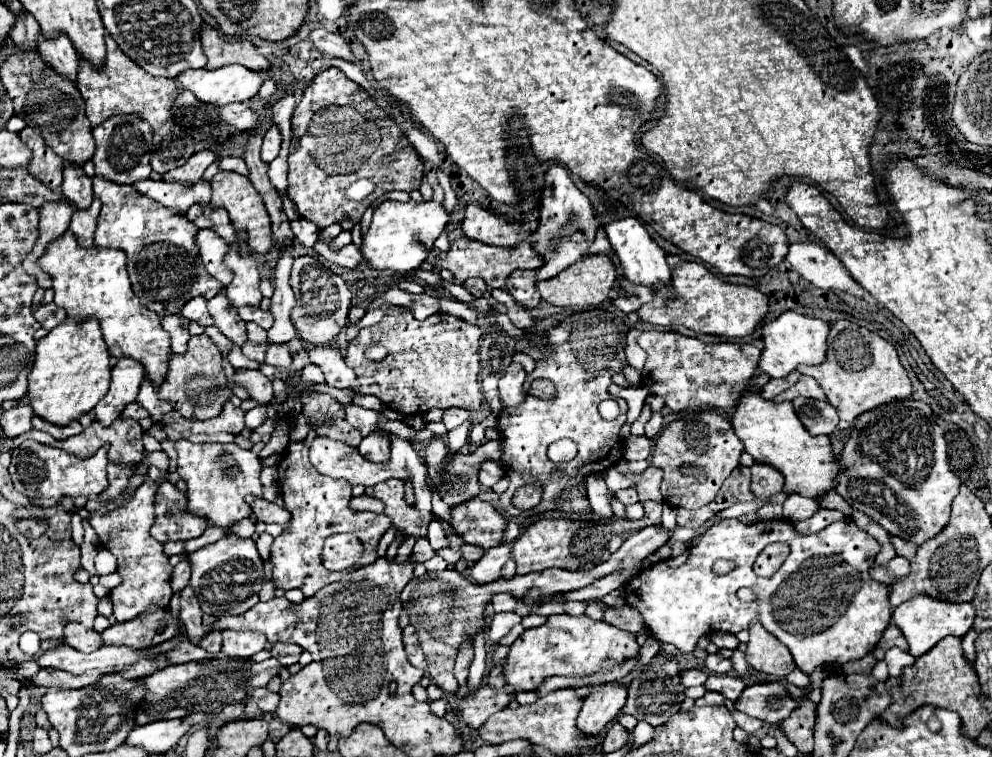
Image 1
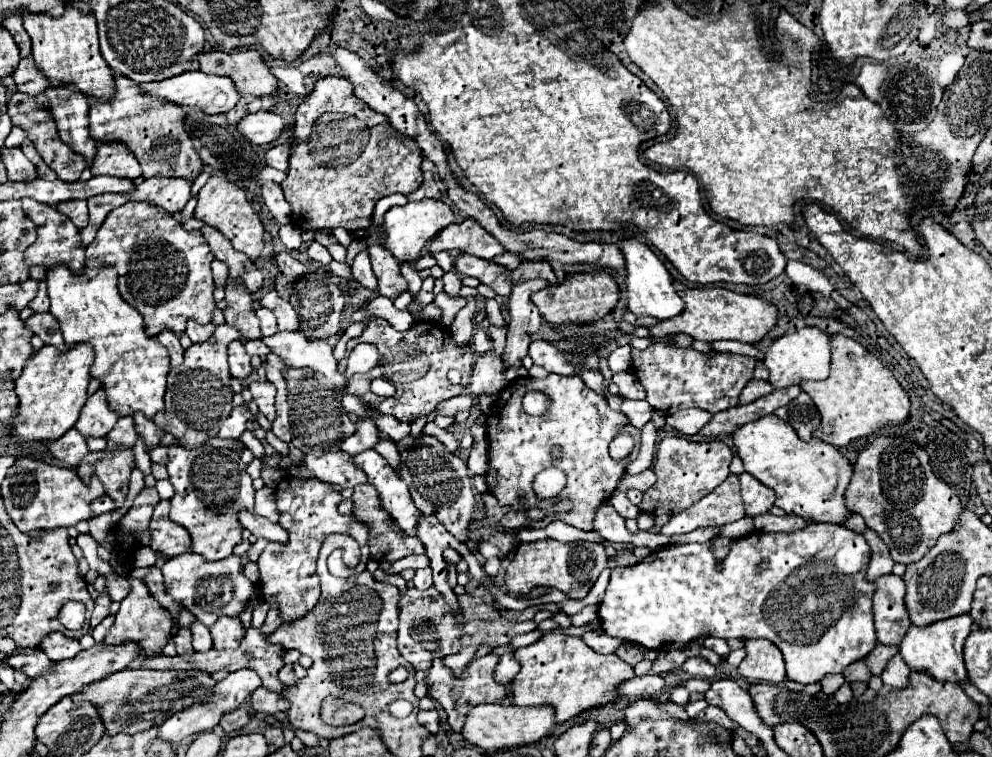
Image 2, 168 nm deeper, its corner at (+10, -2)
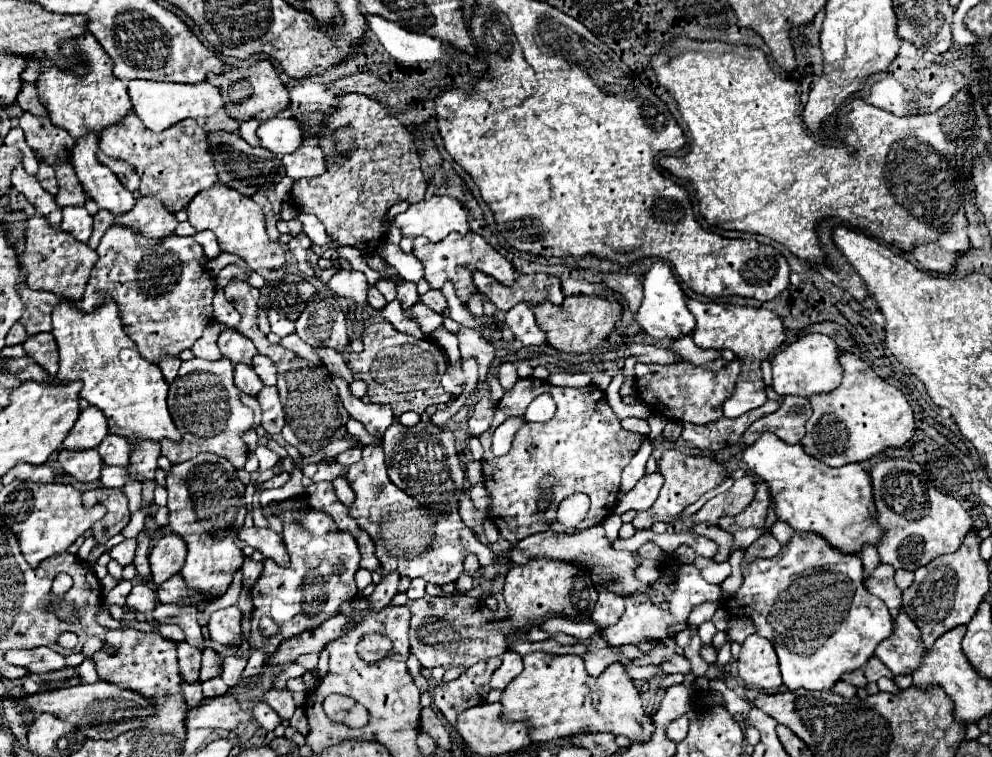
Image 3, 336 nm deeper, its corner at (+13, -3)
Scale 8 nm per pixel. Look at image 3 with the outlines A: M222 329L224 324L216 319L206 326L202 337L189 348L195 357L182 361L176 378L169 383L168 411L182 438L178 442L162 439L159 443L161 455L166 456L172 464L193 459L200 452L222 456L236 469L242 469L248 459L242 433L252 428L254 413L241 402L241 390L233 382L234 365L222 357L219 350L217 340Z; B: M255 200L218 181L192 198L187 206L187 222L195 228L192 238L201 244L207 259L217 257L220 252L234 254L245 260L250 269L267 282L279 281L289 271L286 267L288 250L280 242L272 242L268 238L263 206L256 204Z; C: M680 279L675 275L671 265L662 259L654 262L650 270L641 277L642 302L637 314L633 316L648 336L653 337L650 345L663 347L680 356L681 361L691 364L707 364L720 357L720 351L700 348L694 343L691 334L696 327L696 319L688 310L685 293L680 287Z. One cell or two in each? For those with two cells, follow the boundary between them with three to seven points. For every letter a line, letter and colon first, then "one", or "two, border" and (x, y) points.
A: two, border (194, 357), (210, 360), (221, 357)
B: two, border (196, 231), (209, 230), (215, 236), (221, 251)
C: two, border (690, 335), (683, 334), (672, 339), (653, 339)

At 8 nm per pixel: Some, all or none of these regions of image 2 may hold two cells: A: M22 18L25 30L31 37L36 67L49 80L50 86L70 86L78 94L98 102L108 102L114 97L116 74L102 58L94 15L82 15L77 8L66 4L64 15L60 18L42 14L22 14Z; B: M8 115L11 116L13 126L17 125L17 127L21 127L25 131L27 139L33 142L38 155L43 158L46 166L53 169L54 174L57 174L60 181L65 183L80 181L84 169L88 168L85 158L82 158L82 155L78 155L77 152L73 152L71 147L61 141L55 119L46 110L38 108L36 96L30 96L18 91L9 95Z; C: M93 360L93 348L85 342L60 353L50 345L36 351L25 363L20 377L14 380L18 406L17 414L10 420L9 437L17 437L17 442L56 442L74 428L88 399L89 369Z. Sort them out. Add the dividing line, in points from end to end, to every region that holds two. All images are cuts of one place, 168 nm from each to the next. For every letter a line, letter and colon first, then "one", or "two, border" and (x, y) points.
A: one
B: one
C: one

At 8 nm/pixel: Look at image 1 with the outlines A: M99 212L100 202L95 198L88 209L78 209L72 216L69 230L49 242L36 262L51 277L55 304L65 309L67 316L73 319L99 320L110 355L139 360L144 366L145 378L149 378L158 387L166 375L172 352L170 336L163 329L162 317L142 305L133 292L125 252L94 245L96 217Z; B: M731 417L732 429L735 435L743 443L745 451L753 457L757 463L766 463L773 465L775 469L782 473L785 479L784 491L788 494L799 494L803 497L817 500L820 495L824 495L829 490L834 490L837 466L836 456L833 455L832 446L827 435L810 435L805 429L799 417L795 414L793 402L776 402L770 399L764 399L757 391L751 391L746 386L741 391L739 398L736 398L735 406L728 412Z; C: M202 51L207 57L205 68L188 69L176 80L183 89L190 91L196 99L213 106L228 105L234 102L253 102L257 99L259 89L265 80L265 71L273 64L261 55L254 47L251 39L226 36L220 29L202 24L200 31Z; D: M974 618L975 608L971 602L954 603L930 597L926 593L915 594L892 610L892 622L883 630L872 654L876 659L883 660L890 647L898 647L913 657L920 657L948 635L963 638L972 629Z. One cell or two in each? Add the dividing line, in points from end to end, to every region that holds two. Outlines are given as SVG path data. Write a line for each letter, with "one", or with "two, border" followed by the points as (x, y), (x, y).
A: two, border (69, 229), (76, 240), (83, 246), (93, 244)
B: one
C: two, border (203, 68), (214, 69), (226, 64), (236, 63), (253, 70), (264, 71)
D: two, border (893, 621), (902, 632), (908, 645), (908, 650)

